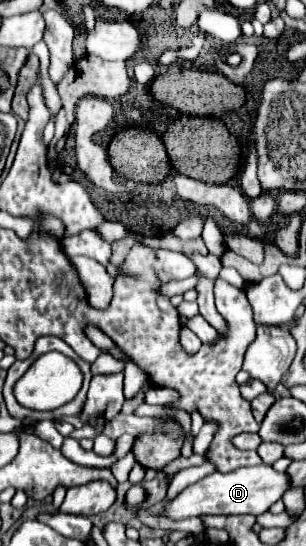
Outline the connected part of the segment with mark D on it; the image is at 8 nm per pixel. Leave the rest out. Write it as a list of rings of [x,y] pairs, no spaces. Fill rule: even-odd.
[[[271,465],[243,467],[233,473],[213,473],[203,477],[201,481],[185,487],[173,499],[163,505],[161,515],[171,521],[181,521],[187,517],[203,517],[203,515],[263,515],[269,507],[283,497],[287,489],[287,475],[277,473]]]

